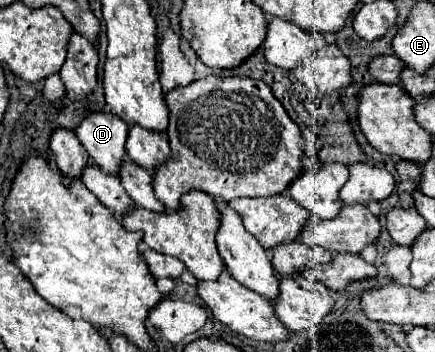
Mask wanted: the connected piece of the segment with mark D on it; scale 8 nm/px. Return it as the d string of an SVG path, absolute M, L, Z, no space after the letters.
M108 112L90 114L80 122L76 136L104 174L120 174L128 138L128 124L124 120Z

